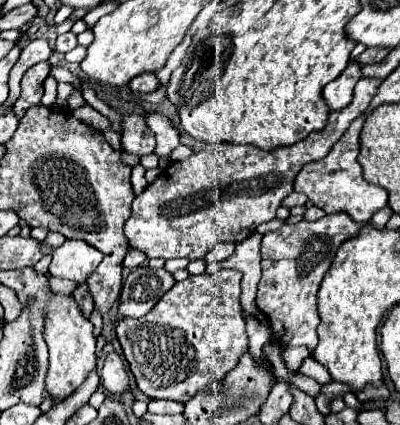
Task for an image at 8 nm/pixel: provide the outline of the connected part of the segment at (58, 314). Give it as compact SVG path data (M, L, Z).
M54 294L54 300L46 308L46 312L48 316L46 316L46 326L44 326L44 338L48 344L48 352L50 352L46 392L56 400L66 400L96 368L96 338L92 334L90 320L82 316L72 296Z

